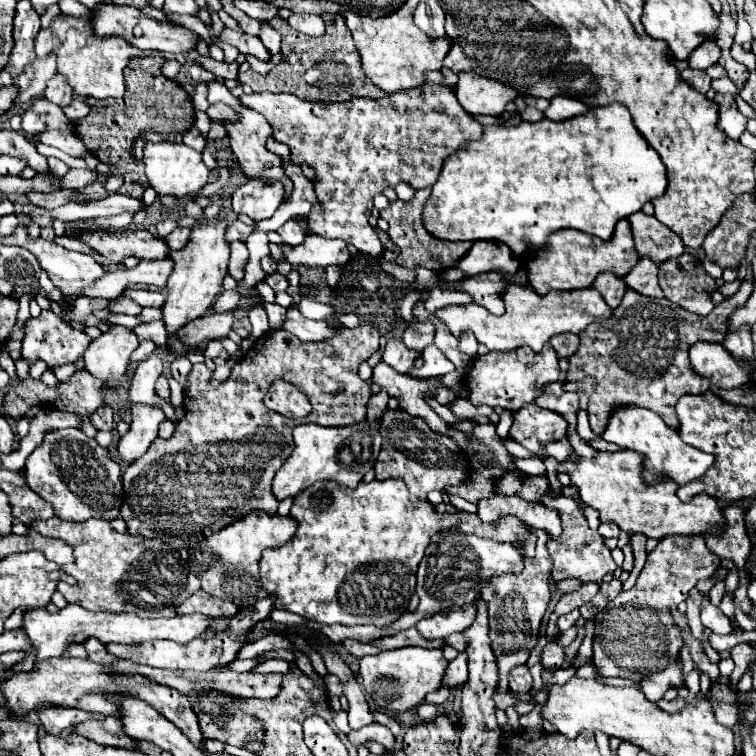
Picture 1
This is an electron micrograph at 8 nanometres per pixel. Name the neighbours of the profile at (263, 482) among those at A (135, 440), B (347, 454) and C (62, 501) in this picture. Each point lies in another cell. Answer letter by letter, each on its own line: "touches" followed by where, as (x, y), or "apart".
A: touches (145, 451)
B: touches (287, 458)
C: touches (123, 494)

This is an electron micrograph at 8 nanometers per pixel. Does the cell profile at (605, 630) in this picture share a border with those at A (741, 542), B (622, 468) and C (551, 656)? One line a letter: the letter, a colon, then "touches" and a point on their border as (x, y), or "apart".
A: touches (710, 550)
B: touches (682, 535)
C: apart

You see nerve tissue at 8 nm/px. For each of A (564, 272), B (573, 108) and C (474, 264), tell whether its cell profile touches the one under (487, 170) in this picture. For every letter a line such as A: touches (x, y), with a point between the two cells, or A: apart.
A: touches (577, 230)
B: touches (566, 118)
C: touches (505, 244)

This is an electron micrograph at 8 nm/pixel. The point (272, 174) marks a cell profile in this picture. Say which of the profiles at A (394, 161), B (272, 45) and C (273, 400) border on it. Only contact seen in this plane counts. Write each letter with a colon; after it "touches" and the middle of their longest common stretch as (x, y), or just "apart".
A: touches (260, 113)
B: apart
C: apart

